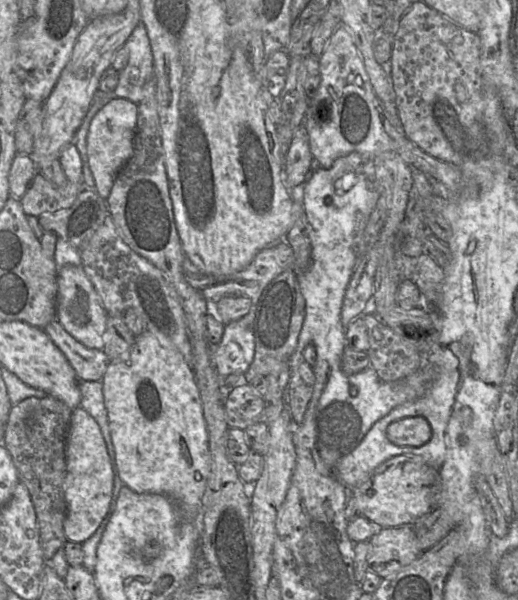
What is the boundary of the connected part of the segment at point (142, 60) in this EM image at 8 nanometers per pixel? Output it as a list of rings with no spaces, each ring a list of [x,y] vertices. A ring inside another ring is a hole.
[[[141,21],[125,43],[129,52],[126,67],[119,72],[119,81],[113,92],[98,89],[94,98],[102,95],[125,98],[137,106],[144,97],[144,85],[154,77],[154,58],[145,24]]]

